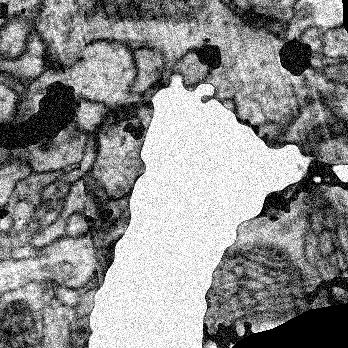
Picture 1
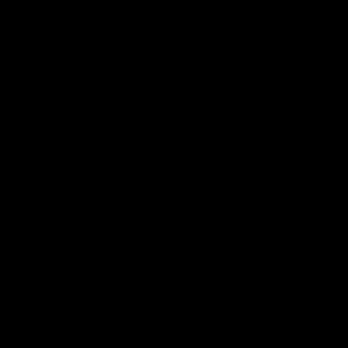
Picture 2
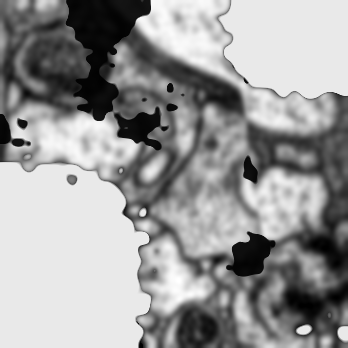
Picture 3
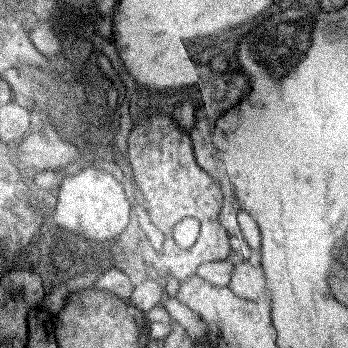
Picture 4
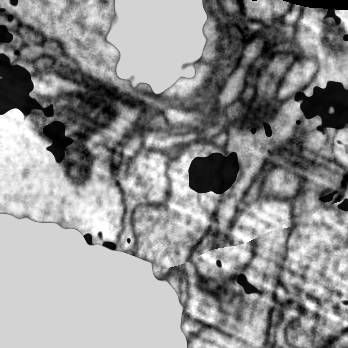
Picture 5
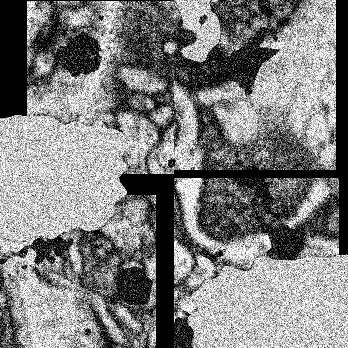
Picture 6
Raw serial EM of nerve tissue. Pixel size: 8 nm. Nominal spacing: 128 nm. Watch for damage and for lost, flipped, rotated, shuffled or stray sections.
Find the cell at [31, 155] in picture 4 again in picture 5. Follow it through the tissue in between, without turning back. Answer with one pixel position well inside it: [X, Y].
[282, 182]

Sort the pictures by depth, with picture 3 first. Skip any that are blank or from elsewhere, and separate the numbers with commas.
3, 4, 5, 6, 1

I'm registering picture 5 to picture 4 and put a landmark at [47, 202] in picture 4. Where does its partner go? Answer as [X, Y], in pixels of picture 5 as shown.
[269, 243]

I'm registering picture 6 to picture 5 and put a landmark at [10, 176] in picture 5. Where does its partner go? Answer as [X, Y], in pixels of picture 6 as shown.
[284, 131]

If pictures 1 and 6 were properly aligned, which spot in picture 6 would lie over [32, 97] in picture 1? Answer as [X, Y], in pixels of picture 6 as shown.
[28, 322]

